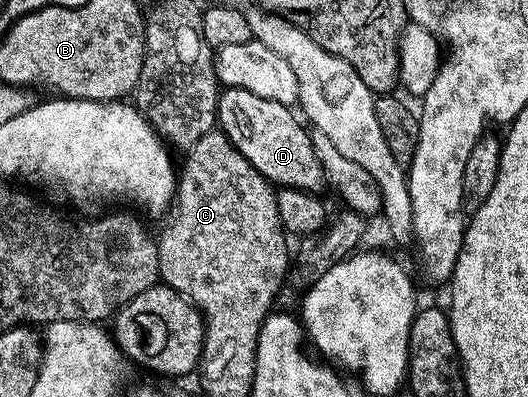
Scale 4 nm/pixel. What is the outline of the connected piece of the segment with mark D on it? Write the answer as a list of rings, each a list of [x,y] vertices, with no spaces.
[[[227,87],[219,93],[216,126],[238,149],[240,156],[275,187],[291,186],[318,192],[324,186],[322,165],[311,131],[298,123],[299,115],[294,112],[279,101],[267,100],[242,88]]]

